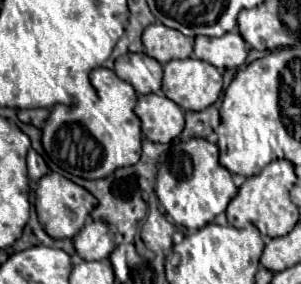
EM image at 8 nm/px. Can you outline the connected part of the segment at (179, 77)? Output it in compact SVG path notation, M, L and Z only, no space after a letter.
M197 58L171 60L163 70L163 94L183 110L205 110L223 90L223 76L209 62Z

